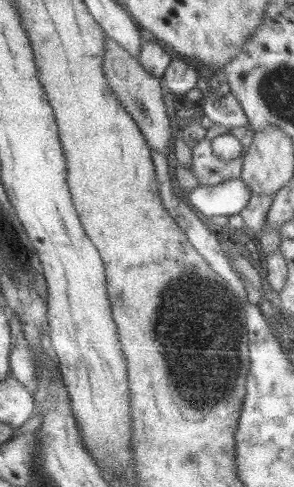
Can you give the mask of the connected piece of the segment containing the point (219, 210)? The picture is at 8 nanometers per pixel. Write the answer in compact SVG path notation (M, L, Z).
M233 178L213 186L199 184L190 191L186 190L186 194L187 201L208 218L212 215L238 214L252 196L240 178Z

